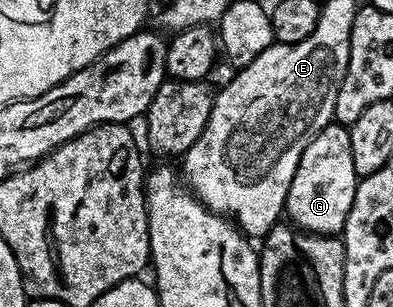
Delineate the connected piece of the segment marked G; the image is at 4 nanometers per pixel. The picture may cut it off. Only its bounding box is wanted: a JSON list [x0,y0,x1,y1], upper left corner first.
[286,123,357,236]

